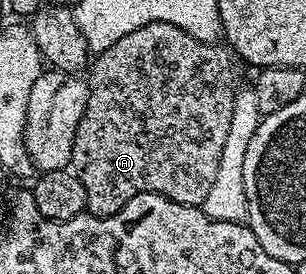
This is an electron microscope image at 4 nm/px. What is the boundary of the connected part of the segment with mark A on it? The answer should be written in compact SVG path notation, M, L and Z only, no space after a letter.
M149 23L132 33L128 37L120 37L116 45L104 49L93 60L94 76L89 76L88 86L90 96L88 105L84 105L84 117L80 117L80 125L76 125L76 141L72 141L72 157L70 167L72 174L78 178L80 185L84 185L86 194L86 211L96 216L115 215L132 197L140 193L156 193L168 197L177 203L186 203L190 207L201 205L204 197L208 197L208 189L216 181L216 172L220 169L220 153L224 153L224 141L228 139L230 122L232 121L232 109L234 108L234 63L231 52L225 46L217 42L205 43L180 29L176 25L167 23Z

